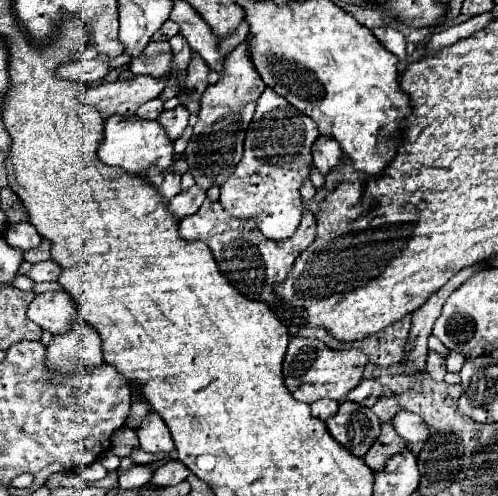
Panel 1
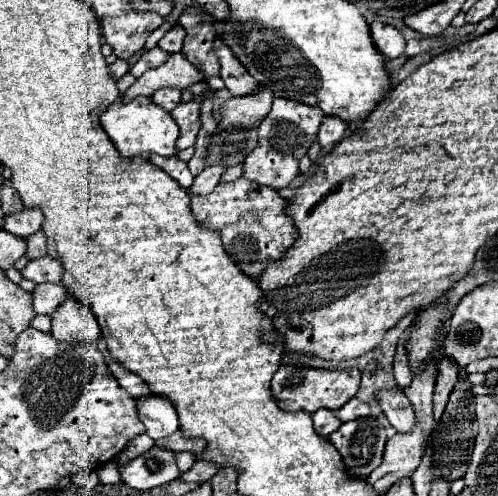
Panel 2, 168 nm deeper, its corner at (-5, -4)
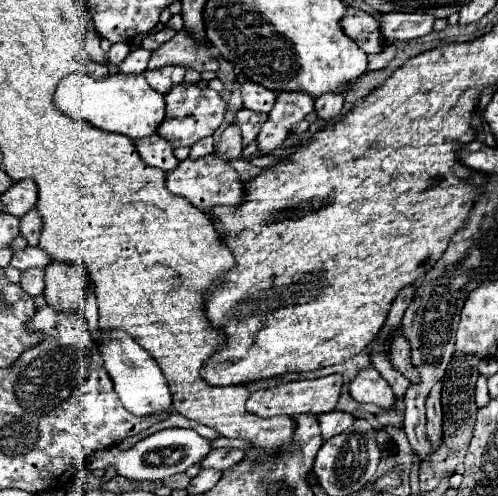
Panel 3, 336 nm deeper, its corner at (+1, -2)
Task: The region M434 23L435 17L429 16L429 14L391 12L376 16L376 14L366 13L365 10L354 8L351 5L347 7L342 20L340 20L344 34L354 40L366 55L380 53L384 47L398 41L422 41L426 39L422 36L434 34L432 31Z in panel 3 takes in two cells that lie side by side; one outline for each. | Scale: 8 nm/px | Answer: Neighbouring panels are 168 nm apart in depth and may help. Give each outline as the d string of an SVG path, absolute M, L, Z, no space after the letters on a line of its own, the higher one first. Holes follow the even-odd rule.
M348 6L340 26L349 39L354 40L366 55L382 52L384 48L376 14L366 13L363 9Z
M391 12L385 13L377 16L377 23L383 37L384 47L393 45L398 41L422 41L429 34L432 36L433 33L433 24L435 23L435 17L429 16L429 14L422 13L406 13L406 12Z

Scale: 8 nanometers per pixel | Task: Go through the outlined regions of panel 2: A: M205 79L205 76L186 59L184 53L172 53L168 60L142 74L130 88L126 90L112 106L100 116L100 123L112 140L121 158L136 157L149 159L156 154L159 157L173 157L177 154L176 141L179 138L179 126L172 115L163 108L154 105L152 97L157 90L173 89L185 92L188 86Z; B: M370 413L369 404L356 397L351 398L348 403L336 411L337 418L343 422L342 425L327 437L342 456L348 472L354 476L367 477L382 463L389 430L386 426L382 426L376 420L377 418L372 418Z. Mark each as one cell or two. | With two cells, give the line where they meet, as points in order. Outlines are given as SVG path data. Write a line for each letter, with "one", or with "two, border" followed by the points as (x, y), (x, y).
A: two, border (119, 99), (124, 102), (131, 102), (141, 96), (151, 99)
B: two, border (370, 416), (356, 417), (343, 422)

